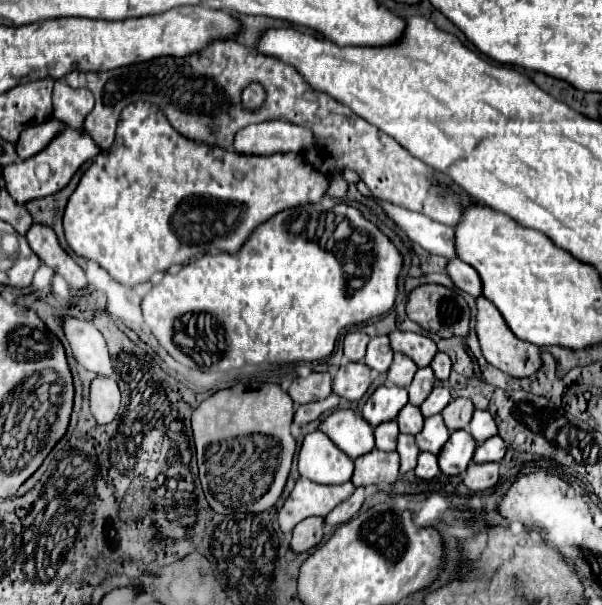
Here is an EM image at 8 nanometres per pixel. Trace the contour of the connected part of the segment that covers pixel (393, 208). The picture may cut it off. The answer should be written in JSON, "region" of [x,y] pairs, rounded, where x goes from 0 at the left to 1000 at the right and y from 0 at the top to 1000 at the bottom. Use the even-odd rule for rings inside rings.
{"region":[[[600,299],[593,302],[593,312],[600,322],[606,322],[610,329],[623,332],[636,349],[640,355],[693,405],[699,405],[703,412],[709,412],[713,418],[723,418],[723,421],[733,421],[739,428],[752,428],[759,425],[756,421],[756,385],[749,375],[736,372],[736,369],[726,369],[693,349],[679,349],[666,339],[656,339],[650,332],[640,332],[640,329],[630,329],[623,326],[613,309]]]}

